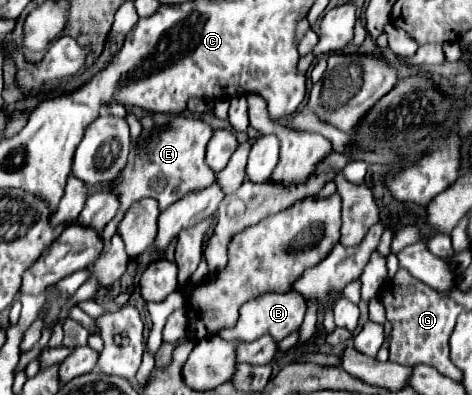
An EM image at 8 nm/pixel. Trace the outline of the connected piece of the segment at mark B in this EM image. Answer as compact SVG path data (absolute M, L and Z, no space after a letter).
M267 293L253 301L247 301L239 311L239 321L231 329L219 329L219 337L225 341L255 341L261 335L271 335L275 341L295 333L305 317L307 303L299 293Z

